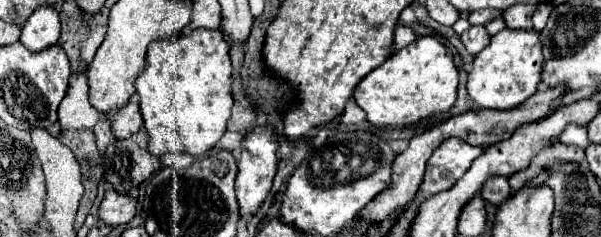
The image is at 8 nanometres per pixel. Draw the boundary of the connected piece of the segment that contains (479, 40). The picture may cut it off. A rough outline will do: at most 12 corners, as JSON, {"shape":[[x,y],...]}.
{"shape":[[471,26],[461,42],[473,56],[489,44],[485,26]]}

